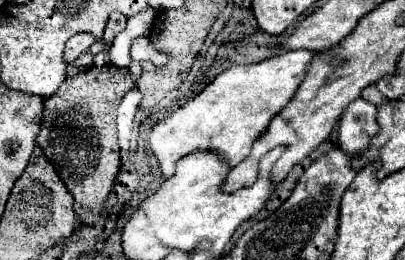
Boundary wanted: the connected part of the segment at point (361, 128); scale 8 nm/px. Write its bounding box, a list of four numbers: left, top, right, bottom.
[338,99,380,159]

